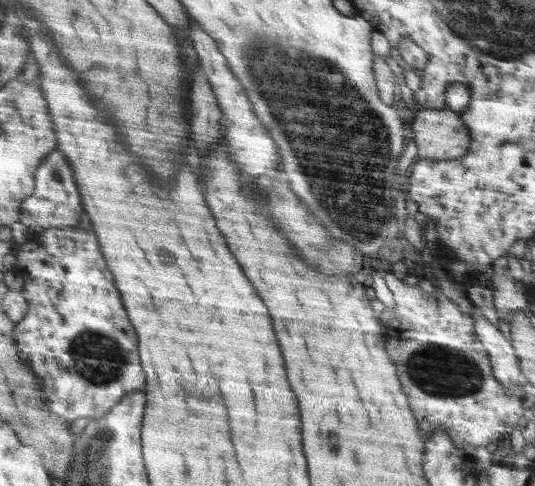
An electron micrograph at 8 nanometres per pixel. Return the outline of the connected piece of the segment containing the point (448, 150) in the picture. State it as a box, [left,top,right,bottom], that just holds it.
[407,108,470,162]

